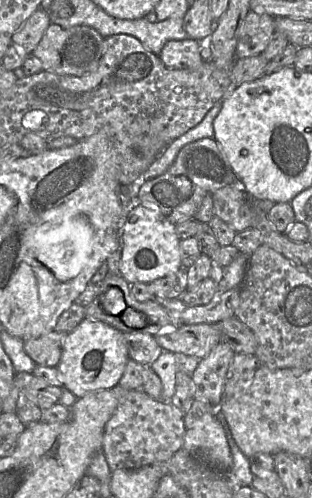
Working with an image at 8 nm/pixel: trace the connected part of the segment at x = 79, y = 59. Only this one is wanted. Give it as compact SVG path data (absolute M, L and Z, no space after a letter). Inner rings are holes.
M51 23L32 55L42 62L42 69L59 75L81 76L94 71L103 53L105 38L94 28L77 25L64 28Z

